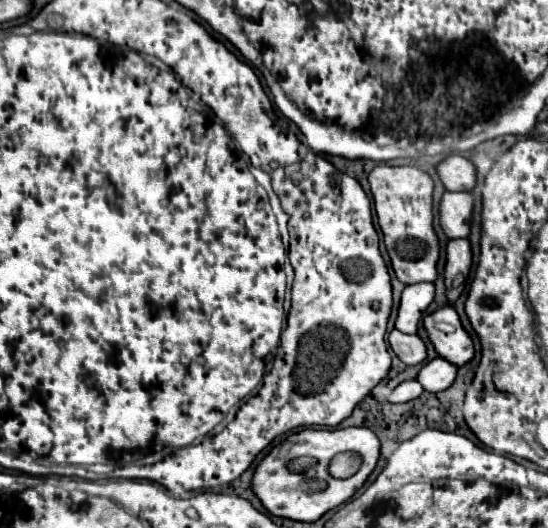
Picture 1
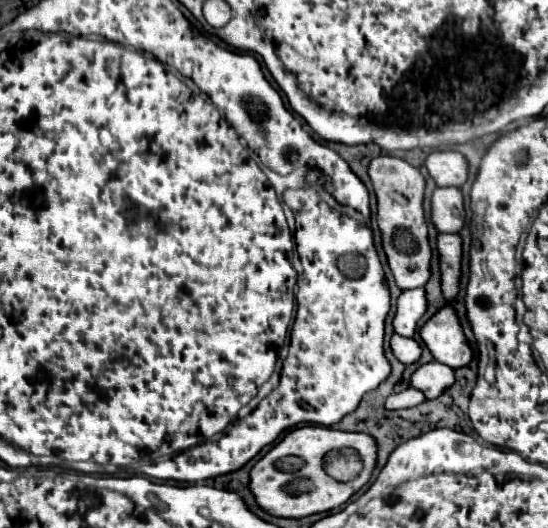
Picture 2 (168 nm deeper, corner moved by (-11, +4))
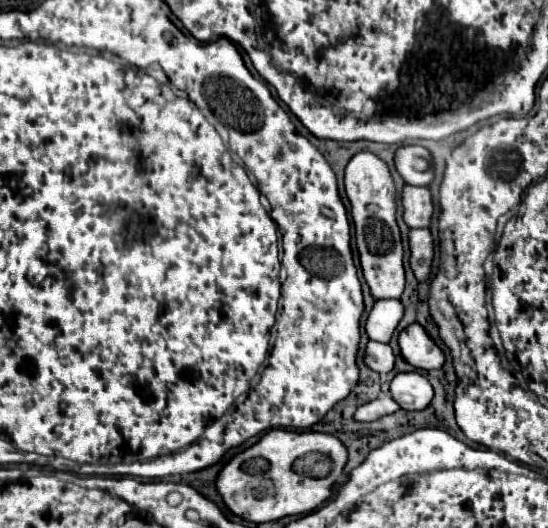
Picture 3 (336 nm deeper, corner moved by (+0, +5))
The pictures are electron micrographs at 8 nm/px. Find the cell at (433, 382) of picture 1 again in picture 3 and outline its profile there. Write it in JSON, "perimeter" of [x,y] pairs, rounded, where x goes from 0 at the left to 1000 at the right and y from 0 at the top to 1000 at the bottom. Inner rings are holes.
{"perimeter":[[[755,701],[723,708],[719,723],[712,727],[712,746],[737,777],[774,777],[785,765],[792,739],[781,716]]]}

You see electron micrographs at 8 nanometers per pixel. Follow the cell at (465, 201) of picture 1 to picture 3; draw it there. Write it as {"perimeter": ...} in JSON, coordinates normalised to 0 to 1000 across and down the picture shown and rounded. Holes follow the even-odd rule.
{"perimeter":[[[741,352],[734,364],[734,386],[737,386],[737,417],[748,432],[785,428],[788,405],[792,405],[792,383],[788,383],[785,356]]]}

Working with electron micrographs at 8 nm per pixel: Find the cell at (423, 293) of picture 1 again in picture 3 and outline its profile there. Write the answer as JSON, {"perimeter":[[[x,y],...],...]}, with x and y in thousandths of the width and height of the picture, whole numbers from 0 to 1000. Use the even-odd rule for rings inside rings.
{"perimeter":[[[726,564],[686,568],[686,576],[668,606],[668,629],[672,629],[675,644],[712,648],[734,598],[737,598],[737,576]]]}

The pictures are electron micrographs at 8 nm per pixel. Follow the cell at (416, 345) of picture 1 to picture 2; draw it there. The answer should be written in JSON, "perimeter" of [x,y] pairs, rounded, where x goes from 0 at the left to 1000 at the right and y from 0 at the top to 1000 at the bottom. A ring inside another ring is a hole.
{"perimeter":[[[717,634],[714,638],[714,665],[717,672],[735,688],[735,691],[750,691],[757,684],[765,684],[768,676],[768,657],[761,646],[746,642],[746,638],[728,638]]]}

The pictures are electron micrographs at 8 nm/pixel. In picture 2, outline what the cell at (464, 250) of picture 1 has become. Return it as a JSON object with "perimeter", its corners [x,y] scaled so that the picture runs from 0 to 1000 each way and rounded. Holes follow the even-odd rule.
{"perimeter":[[[801,441],[797,445],[801,513],[805,513],[805,551],[816,570],[827,570],[838,551],[838,498],[841,498],[841,449]]]}

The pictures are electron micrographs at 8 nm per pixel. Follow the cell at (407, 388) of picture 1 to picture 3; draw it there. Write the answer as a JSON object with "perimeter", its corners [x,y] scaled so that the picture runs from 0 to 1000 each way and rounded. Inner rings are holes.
{"perimeter":[[[693,750],[693,754],[686,754],[686,758],[679,758],[679,761],[664,765],[664,769],[657,769],[650,777],[646,792],[657,795],[657,799],[682,799],[682,795],[704,788],[704,784],[723,780],[723,777],[730,777],[730,769],[726,769],[726,761],[715,750]]]}

